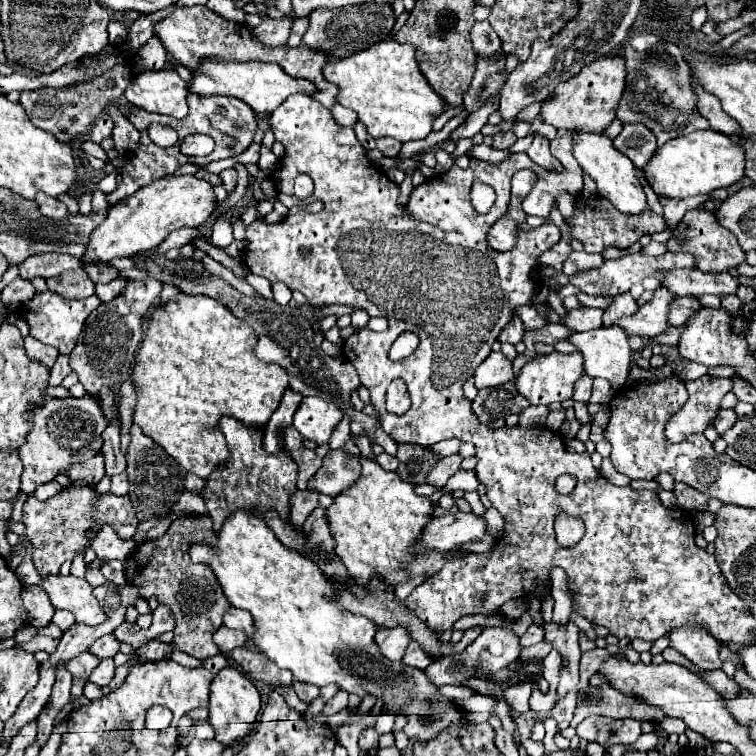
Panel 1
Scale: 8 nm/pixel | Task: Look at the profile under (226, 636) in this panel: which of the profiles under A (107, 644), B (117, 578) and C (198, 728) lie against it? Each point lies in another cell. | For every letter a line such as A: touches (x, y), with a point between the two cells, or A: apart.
A: apart
B: apart
C: apart

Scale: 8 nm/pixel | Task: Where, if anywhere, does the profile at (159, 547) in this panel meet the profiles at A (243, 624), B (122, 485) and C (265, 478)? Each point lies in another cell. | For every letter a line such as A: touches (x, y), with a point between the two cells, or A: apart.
A: touches (224, 614)
B: apart
C: touches (212, 523)

